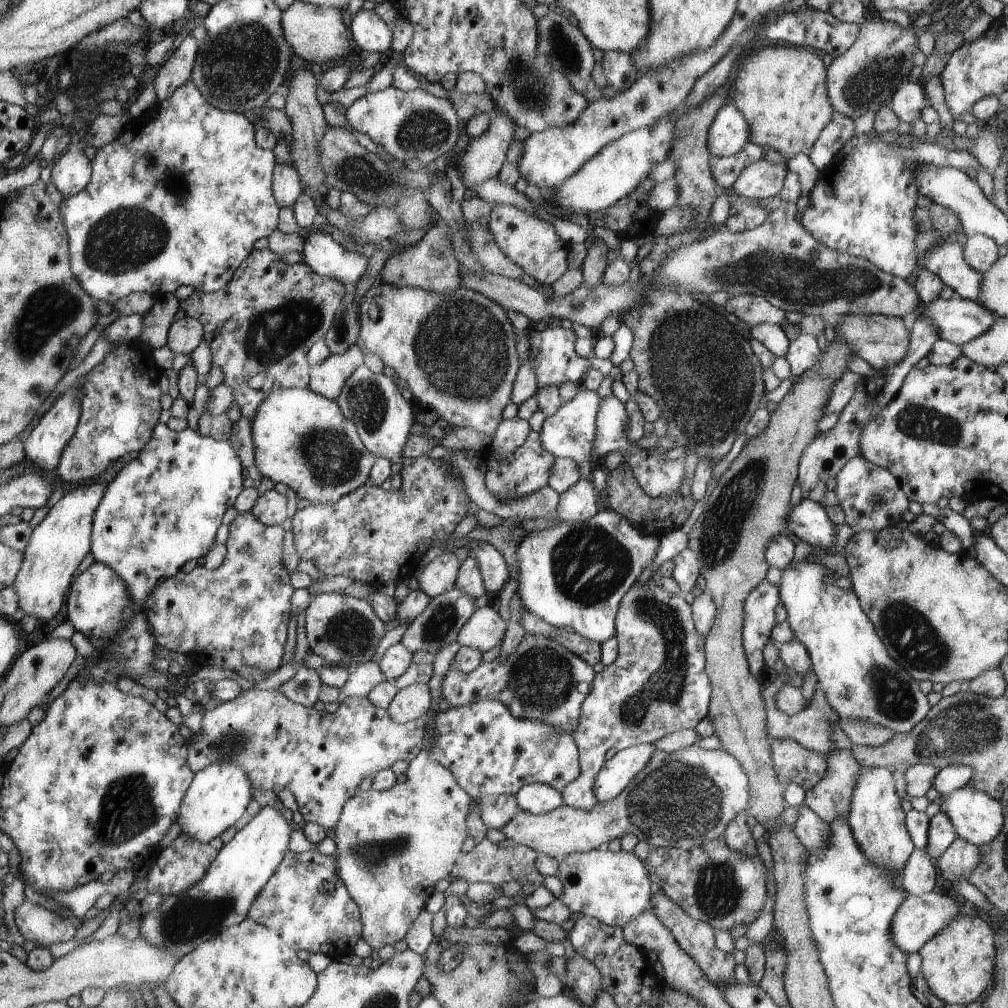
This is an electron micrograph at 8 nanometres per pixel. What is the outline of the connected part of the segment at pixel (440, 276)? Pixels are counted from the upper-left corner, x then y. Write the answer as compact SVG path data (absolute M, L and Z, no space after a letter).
M442 229L428 231L417 243L390 254L380 271L379 281L395 287L414 287L447 293L460 287L461 264L454 254L451 239Z

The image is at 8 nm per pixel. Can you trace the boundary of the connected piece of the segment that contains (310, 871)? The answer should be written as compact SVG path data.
M288 850L275 874L251 904L247 918L261 924L264 929L278 932L282 940L296 952L306 950L311 953L324 953L333 960L353 954L354 944L358 942L362 930L360 911L350 898L344 882L336 874L336 865L335 857L322 855L318 851L295 853Z

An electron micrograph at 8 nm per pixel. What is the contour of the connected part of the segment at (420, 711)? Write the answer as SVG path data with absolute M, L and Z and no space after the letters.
M410 685L396 693L387 711L396 723L407 723L424 718L433 706L428 685Z

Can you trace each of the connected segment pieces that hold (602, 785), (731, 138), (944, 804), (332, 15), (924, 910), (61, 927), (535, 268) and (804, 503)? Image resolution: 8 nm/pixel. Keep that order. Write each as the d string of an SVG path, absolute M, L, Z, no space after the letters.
M642 743L619 750L607 760L595 778L594 793L598 802L615 799L649 763L656 748Z
M728 102L720 107L710 126L707 147L715 157L729 157L736 154L750 140L750 136L750 125L746 117Z
M970 785L943 795L943 799L938 800L941 810L954 825L954 830L960 838L975 844L977 847L991 843L999 835L1004 824L1004 813L1002 801L992 798L987 792L979 791Z
M294 1L282 12L283 32L286 39L295 50L296 56L304 58L306 62L345 62L352 56L353 42L348 34L348 28L344 24L342 11L338 7L321 7Z
M932 891L921 895L907 894L891 922L891 939L906 954L918 953L937 932L962 913L962 900L952 894Z
M28 898L16 910L15 922L26 940L32 940L36 946L46 948L74 938L77 929L71 919Z
M495 203L487 227L500 250L540 284L550 286L566 272L566 250L558 240L556 229L548 221L531 216L515 206Z
M802 498L787 514L785 530L800 541L828 548L836 540L835 526L822 504Z

